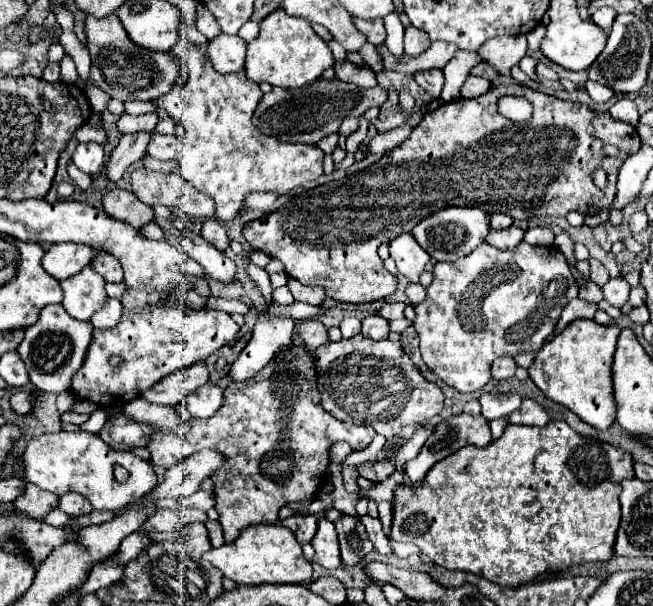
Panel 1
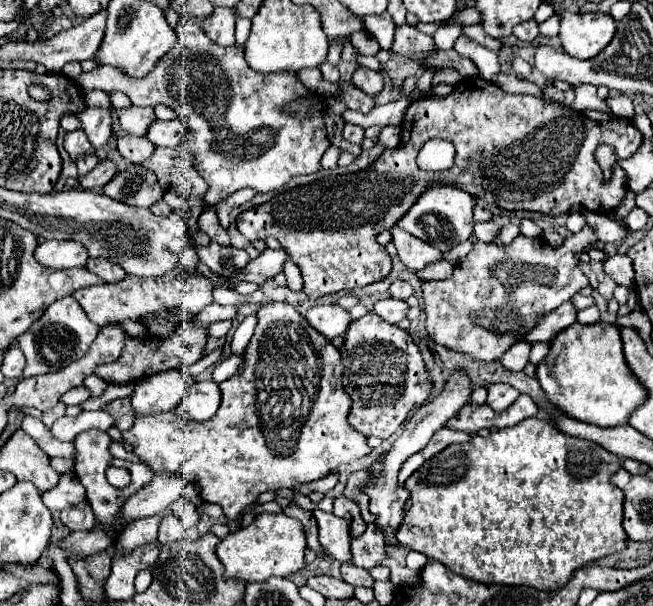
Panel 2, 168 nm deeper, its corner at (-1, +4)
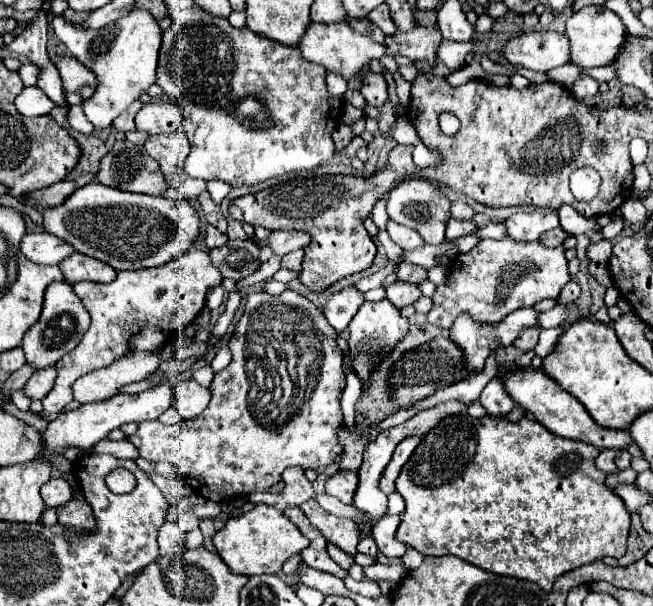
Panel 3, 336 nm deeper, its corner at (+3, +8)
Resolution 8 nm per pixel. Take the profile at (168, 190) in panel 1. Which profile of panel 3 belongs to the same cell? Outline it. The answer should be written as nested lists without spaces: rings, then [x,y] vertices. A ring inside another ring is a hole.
[[[182,125],[168,135],[150,135],[144,143],[144,149],[150,157],[154,157],[166,177],[170,177],[174,171],[182,169],[186,163],[186,157],[190,153],[190,143],[186,139],[186,133],[182,133]]]

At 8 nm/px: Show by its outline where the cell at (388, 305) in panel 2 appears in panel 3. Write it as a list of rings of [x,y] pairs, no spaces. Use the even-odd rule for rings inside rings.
[[[404,281],[392,283],[392,285],[386,289],[386,293],[388,293],[388,299],[394,301],[394,305],[396,305],[398,309],[402,309],[402,307],[406,307],[406,305],[412,305],[416,299],[422,297],[422,291],[418,289],[418,285],[414,285],[414,283],[404,283]]]

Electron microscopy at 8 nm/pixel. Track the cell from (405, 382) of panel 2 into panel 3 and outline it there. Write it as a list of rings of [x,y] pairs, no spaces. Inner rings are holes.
[[[388,299],[366,301],[360,307],[360,311],[354,315],[354,319],[350,321],[348,329],[350,329],[348,347],[350,347],[350,355],[352,355],[350,365],[354,367],[358,377],[362,381],[366,381],[370,371],[382,361],[382,357],[386,357],[386,353],[394,349],[396,341],[400,341],[408,333],[408,319],[402,317],[400,309],[396,305],[392,305]]]

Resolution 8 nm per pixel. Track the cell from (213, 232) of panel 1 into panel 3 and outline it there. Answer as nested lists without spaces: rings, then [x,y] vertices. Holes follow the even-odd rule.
[[[204,191],[204,193],[198,197],[198,201],[200,201],[200,207],[202,207],[202,211],[204,211],[206,221],[208,221],[210,225],[218,227],[222,233],[226,233],[226,217],[222,215],[220,205],[210,199],[210,193]]]

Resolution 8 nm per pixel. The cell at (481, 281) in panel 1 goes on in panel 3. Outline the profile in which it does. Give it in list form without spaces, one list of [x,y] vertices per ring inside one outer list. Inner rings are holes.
[[[484,239],[460,261],[452,265],[450,281],[436,287],[432,297],[434,307],[428,313],[428,323],[450,329],[460,313],[468,313],[478,323],[498,323],[516,309],[532,307],[542,299],[554,299],[570,281],[564,247],[544,247],[542,243],[518,243],[514,239]]]

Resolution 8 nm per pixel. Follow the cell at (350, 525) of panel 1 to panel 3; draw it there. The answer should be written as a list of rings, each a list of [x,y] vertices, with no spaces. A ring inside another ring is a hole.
[[[338,469],[332,477],[326,479],[326,493],[338,497],[342,503],[352,503],[358,487],[358,473],[348,469]]]

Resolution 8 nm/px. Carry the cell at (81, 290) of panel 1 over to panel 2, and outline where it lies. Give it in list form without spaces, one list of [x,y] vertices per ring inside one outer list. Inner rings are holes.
[[[188,245],[178,259],[178,265],[172,273],[166,273],[164,277],[158,279],[142,279],[142,277],[132,277],[128,275],[124,281],[114,283],[114,285],[104,285],[104,287],[84,287],[72,293],[72,297],[80,303],[84,313],[88,315],[90,321],[96,325],[112,325],[122,319],[142,319],[146,315],[164,311],[164,309],[182,309],[186,313],[198,313],[202,311],[208,303],[212,303],[212,283],[210,279],[202,277],[196,271],[198,255],[192,245]]]

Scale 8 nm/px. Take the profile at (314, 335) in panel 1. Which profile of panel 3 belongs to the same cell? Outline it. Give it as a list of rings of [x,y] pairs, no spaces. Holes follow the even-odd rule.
[[[346,287],[338,293],[334,293],[328,301],[328,305],[322,309],[328,323],[338,331],[344,333],[348,323],[352,321],[352,317],[358,313],[358,309],[364,303],[364,293],[358,291],[356,287]]]

